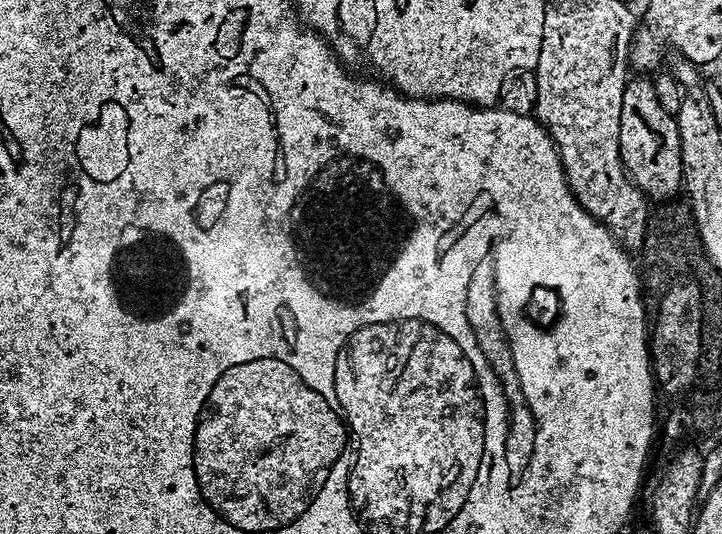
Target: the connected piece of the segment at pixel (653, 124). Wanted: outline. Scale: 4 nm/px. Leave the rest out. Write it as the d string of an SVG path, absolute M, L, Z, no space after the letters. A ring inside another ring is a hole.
M632 78L624 86L620 157L632 181L653 201L671 201L675 197L672 195L678 190L681 191L684 183L684 167L676 118L666 110L662 110L651 79Z

